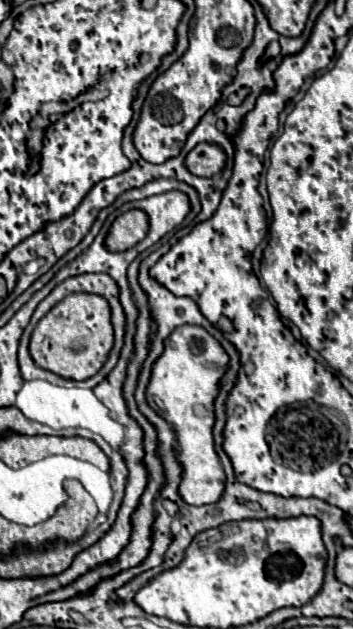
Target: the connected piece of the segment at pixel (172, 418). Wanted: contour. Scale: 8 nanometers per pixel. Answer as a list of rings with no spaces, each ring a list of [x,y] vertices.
[[[184,324],[164,340],[164,352],[154,362],[150,382],[146,386],[146,402],[176,432],[176,458],[182,466],[178,492],[186,504],[212,504],[224,492],[226,474],[220,466],[212,440],[212,402],[218,394],[226,364],[226,352],[202,326]]]

